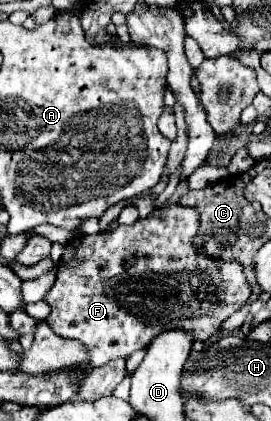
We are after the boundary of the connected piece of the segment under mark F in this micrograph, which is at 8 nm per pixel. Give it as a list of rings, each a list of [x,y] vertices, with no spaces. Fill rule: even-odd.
[[[174,204],[174,206],[164,206],[160,210],[154,210],[148,218],[140,218],[136,220],[132,226],[126,226],[126,224],[120,224],[116,230],[112,232],[100,232],[100,234],[94,234],[94,236],[80,236],[76,238],[78,240],[72,240],[68,242],[66,246],[66,252],[64,252],[64,262],[58,266],[58,276],[56,276],[56,284],[52,286],[52,290],[48,292],[48,296],[44,298],[50,306],[52,306],[52,312],[50,316],[46,318],[46,324],[60,336],[64,338],[76,338],[80,340],[88,352],[90,352],[90,358],[92,358],[92,364],[94,366],[104,366],[106,362],[114,360],[114,358],[128,358],[132,352],[136,350],[144,350],[158,334],[162,334],[164,330],[176,330],[176,328],[182,328],[186,332],[192,334],[194,340],[198,342],[208,342],[214,334],[218,334],[222,330],[222,324],[234,314],[240,310],[242,304],[246,304],[246,300],[250,298],[252,294],[252,286],[250,282],[246,280],[244,276],[244,270],[242,270],[242,264],[238,260],[222,260],[222,258],[212,258],[208,256],[202,246],[198,248],[194,244],[194,238],[198,236],[198,226],[200,226],[200,216],[194,208],[188,208],[188,206],[180,206],[180,204]]]

